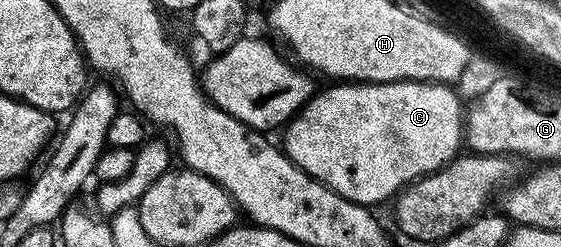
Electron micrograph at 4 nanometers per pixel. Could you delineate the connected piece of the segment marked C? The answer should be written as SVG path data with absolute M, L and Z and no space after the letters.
M382 82L379 84L332 84L329 90L321 94L313 93L308 101L300 107L298 113L287 123L288 135L282 141L283 149L296 165L303 168L304 173L329 186L335 194L341 194L346 200L356 202L360 206L376 208L379 202L384 202L392 193L403 191L408 183L416 181L421 176L427 176L448 165L457 157L459 146L462 146L462 105L457 91L451 85L438 82Z

